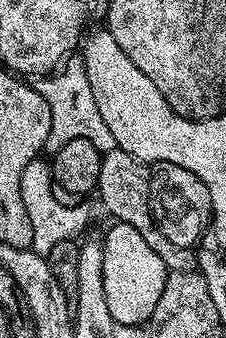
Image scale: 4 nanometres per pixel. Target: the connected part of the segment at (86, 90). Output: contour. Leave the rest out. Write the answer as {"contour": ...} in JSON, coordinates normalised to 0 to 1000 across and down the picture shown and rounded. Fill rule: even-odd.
{"contour":[[[296,178],[235,216],[181,231],[159,260],[177,281],[195,281],[195,305],[212,305],[212,328],[230,340],[230,376],[204,414],[208,444],[243,447],[319,411],[389,414],[447,456],[487,453],[513,438],[496,388],[478,388],[460,352],[442,352],[442,328],[425,328],[425,293],[407,293],[407,263],[389,257],[389,222],[358,178]]]}

